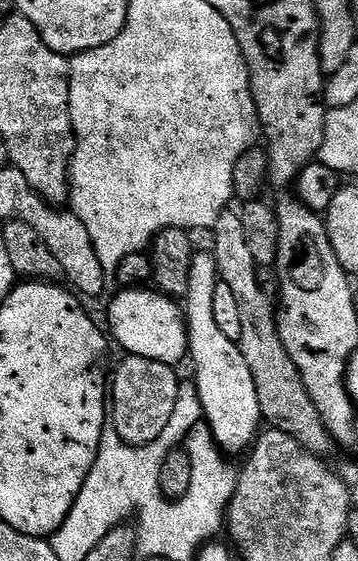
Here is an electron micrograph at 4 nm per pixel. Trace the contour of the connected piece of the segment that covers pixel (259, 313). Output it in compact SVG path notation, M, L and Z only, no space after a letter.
M224 212L222 218L218 218L214 235L216 241L210 248L216 257L220 282L230 286L234 298L238 298L238 310L242 313L242 338L238 343L242 358L246 358L246 366L250 366L250 374L254 374L254 390L258 390L261 417L267 423L269 420L272 423L269 425L275 431L290 434L306 451L328 458L332 448L334 449L332 435L306 390L306 382L302 382L302 374L298 374L298 366L294 366L290 354L286 354L286 346L282 346L278 312L274 307L273 297L264 293L262 276L256 273L258 265L246 243L246 230L242 230L240 212Z

